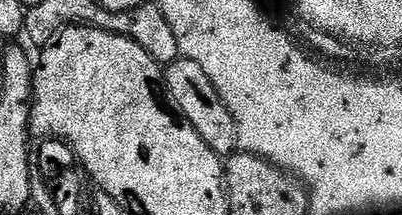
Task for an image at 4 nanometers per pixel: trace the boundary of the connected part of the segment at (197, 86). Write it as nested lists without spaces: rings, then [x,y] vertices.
[[[182,57],[175,59],[170,66],[164,67],[163,81],[168,101],[175,107],[176,113],[180,117],[186,118],[195,128],[195,132],[199,132],[199,136],[203,136],[203,140],[207,144],[207,148],[211,148],[211,152],[222,156],[238,153],[235,120],[231,116],[227,104],[223,104],[219,92],[215,92],[215,84],[211,84],[211,80],[207,80],[203,68],[199,68],[199,64],[195,64],[195,60],[187,60]]]

